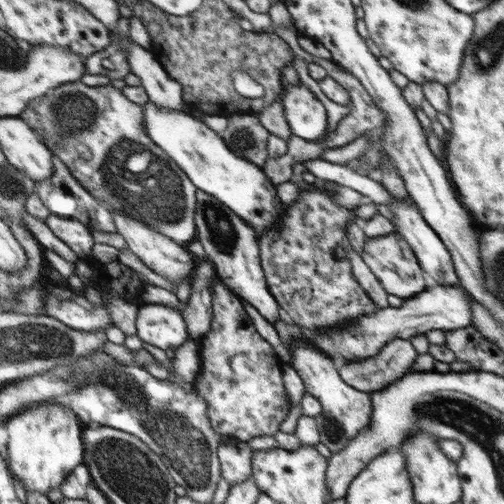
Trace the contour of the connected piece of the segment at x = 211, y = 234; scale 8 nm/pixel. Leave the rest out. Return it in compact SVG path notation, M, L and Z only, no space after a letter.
M198 190L196 198L199 198L196 210L196 224L199 227L197 240L201 242L208 259L218 271L219 281L225 282L226 286L240 294L267 322L276 323L284 314L267 285L266 272L262 267L261 234L210 194Z

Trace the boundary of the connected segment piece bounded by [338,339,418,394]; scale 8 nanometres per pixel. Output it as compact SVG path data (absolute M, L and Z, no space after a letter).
M395 339L374 357L338 365L339 373L356 390L372 394L404 376L418 353L409 340Z

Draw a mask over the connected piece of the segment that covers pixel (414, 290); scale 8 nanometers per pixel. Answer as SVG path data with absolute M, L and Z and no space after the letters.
M398 232L368 238L364 243L361 257L381 282L382 288L386 290L387 294L394 294L394 296L399 296L405 300L418 296L431 284L415 251Z

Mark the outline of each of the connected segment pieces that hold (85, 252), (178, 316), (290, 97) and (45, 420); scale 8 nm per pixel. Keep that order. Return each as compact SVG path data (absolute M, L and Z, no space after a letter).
M50 215L45 223L52 232L63 240L80 257L91 258L94 242L90 229L76 219L67 219L58 215Z
M148 303L139 306L136 319L137 336L162 350L178 349L188 340L187 321L178 309Z
M302 83L288 85L283 92L284 118L290 131L304 140L318 140L326 132L326 110Z
M42 402L4 422L9 434L10 466L26 491L36 490L46 495L52 488L61 488L70 472L82 464L82 454L86 452L82 446L82 424L76 417L67 406Z

